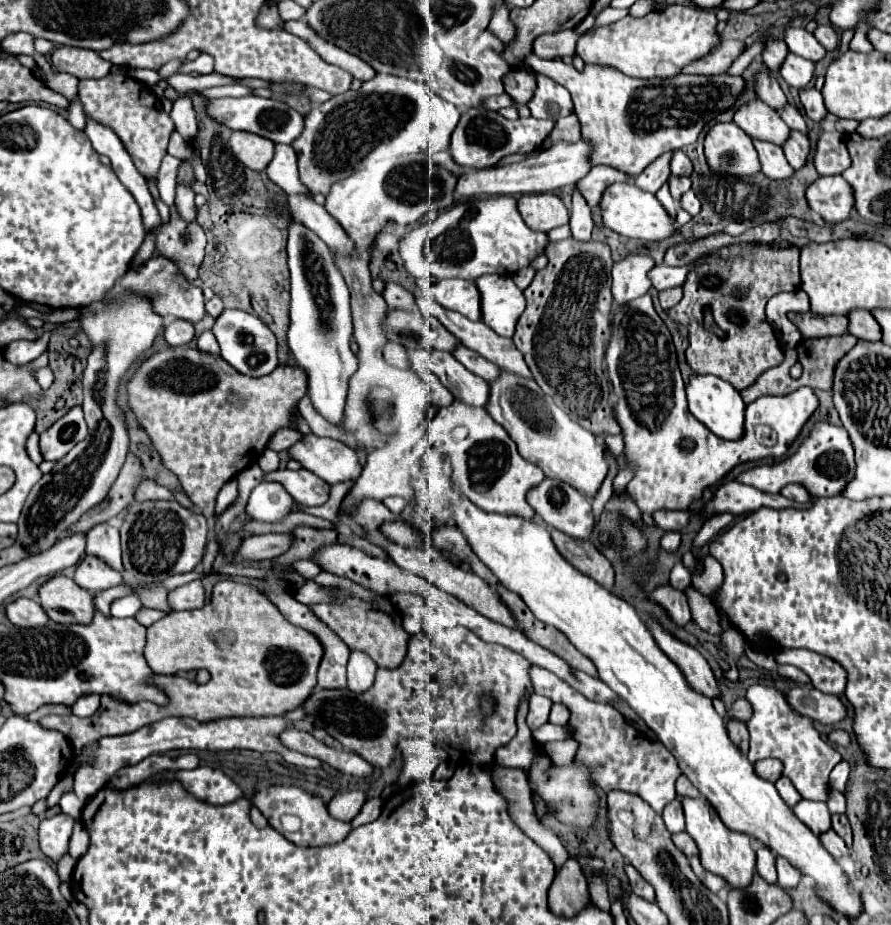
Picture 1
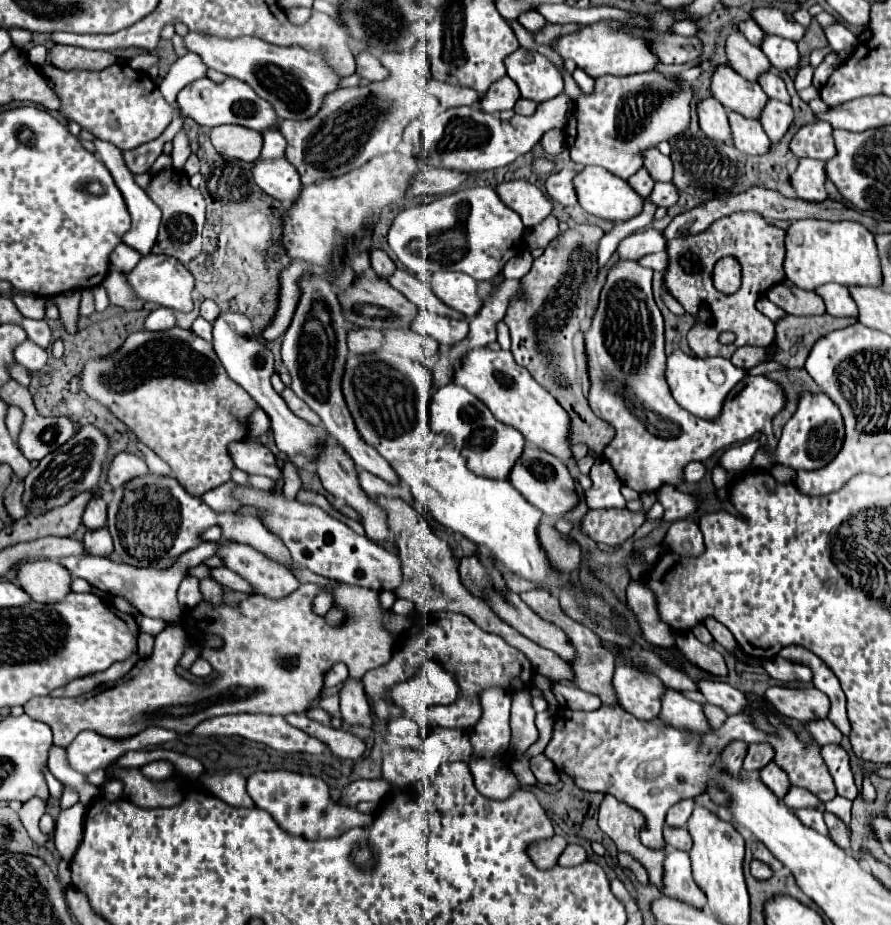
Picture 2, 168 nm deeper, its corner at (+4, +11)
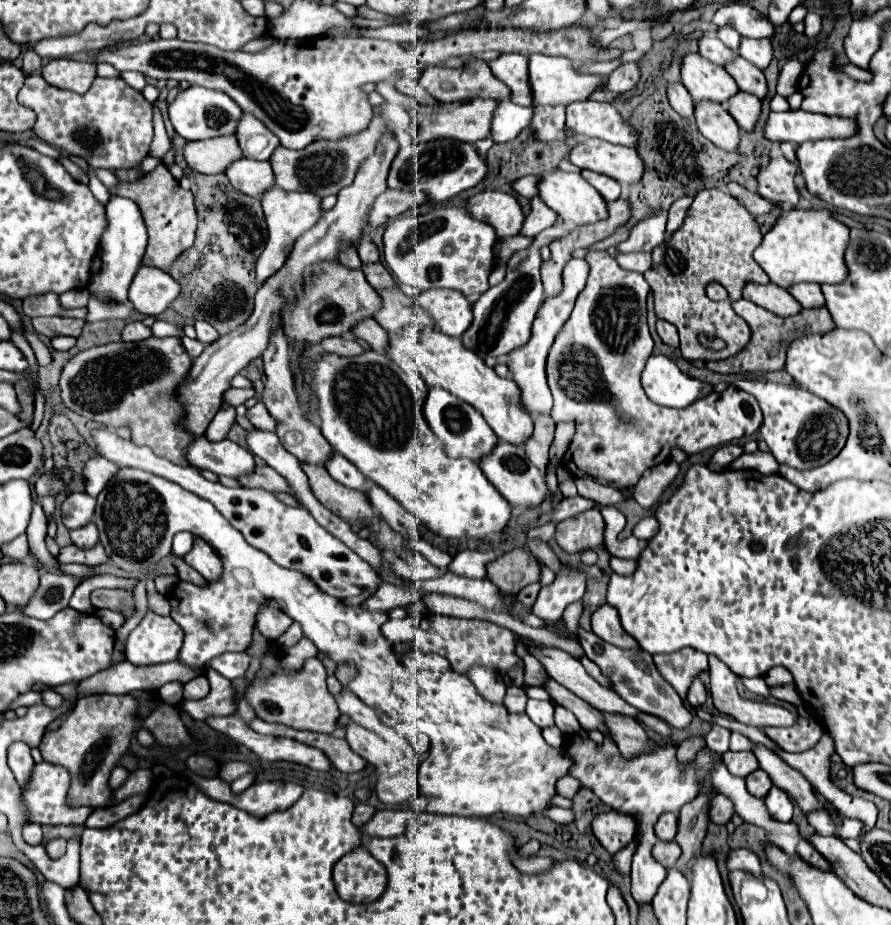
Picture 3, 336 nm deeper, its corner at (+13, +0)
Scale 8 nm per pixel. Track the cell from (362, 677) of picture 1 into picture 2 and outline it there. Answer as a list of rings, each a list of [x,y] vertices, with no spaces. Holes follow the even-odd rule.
[[[349,676],[339,688],[339,700],[341,700],[341,716],[345,722],[361,724],[361,726],[373,724],[361,678]]]

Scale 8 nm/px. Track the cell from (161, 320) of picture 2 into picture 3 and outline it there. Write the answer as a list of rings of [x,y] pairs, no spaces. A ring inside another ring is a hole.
[[[128,323],[122,329],[122,341],[136,343],[136,341],[144,341],[148,337],[152,337],[152,333],[150,333],[150,329],[144,323]]]

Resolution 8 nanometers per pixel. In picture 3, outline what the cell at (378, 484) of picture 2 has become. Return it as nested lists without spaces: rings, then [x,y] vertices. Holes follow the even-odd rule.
[[[334,453],[332,455],[332,459],[328,459],[328,463],[324,463],[326,465],[326,471],[338,481],[338,483],[342,483],[342,485],[346,485],[346,487],[352,487],[352,489],[362,489],[362,485],[364,485],[364,477],[360,475],[360,471],[348,461],[348,459],[344,459],[340,453]]]

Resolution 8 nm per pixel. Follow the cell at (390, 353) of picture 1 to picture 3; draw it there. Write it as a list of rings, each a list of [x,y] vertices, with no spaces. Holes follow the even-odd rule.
[[[328,337],[322,343],[322,349],[328,353],[336,353],[342,357],[354,357],[364,353],[364,349],[354,341],[354,339],[344,339],[344,337]]]

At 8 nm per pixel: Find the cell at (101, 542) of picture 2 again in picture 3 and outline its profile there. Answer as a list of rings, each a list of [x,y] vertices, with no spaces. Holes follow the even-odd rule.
[[[88,523],[86,527],[80,527],[80,529],[72,529],[70,537],[72,537],[72,543],[78,547],[94,547],[98,543],[98,531],[94,523]]]

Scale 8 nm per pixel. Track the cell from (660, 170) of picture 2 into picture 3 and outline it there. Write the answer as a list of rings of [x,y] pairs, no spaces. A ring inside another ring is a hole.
[[[586,139],[568,151],[568,161],[580,169],[612,177],[620,185],[636,183],[644,173],[644,163],[634,149],[614,145],[604,139]]]

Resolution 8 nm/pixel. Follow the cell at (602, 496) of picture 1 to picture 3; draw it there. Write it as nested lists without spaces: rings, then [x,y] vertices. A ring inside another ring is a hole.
[[[534,539],[534,541],[528,541],[528,547],[530,547],[530,551],[542,561],[542,563],[546,563],[554,573],[558,571],[558,557],[554,555],[554,551],[546,545],[546,543],[542,543],[542,541],[538,541],[538,539]]]

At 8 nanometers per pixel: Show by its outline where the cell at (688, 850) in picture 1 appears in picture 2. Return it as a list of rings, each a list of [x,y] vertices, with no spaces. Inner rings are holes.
[[[663,828],[663,836],[665,836],[665,842],[677,850],[689,852],[689,848],[693,844],[693,840],[689,840],[687,828]]]

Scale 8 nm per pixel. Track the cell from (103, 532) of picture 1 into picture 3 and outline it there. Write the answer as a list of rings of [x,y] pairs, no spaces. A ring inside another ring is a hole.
[[[70,493],[62,503],[62,523],[68,529],[84,527],[92,521],[92,511],[96,507],[96,499],[88,493]]]

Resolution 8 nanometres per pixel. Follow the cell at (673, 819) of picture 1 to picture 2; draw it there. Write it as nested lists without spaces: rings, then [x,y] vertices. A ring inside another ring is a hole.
[[[679,800],[669,808],[665,822],[667,826],[685,826],[691,812],[693,812],[693,800]]]

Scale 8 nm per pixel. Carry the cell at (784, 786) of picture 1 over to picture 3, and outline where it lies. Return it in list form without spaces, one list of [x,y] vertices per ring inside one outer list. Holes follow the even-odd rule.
[[[756,769],[754,773],[750,773],[748,777],[746,777],[746,787],[748,787],[748,791],[754,795],[754,797],[758,797],[758,799],[764,799],[764,795],[770,791],[770,787],[772,787],[772,781],[768,779],[768,775],[762,771],[762,769]]]

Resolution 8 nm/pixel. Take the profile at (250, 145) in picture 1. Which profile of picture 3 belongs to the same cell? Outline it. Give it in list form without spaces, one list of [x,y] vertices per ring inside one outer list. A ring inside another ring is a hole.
[[[232,135],[204,141],[190,141],[184,147],[184,159],[188,167],[204,175],[224,173],[224,167],[238,157],[242,157],[240,147],[236,143],[236,137]]]

